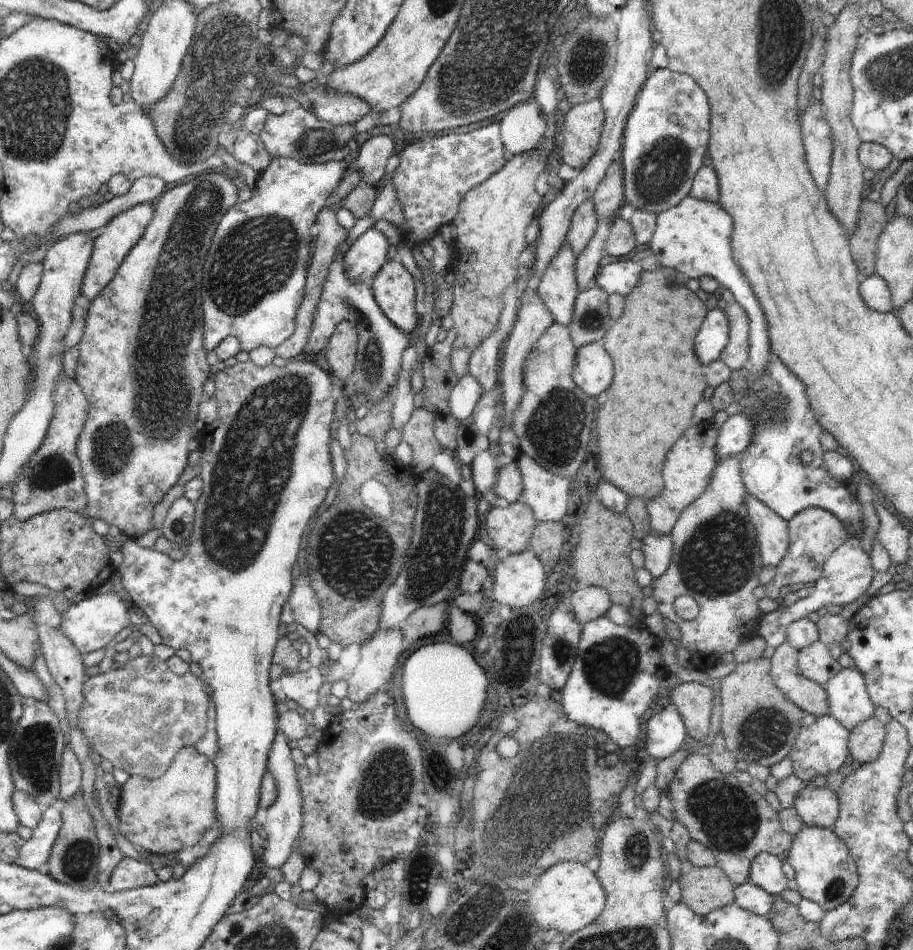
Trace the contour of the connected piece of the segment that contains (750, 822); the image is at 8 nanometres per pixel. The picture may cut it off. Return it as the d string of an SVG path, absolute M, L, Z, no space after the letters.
M704 754L688 755L667 787L668 798L674 805L676 821L688 829L691 840L697 841L712 852L712 856L716 858L716 866L735 886L750 882L750 866L756 856L769 853L778 857L792 848L793 838L781 828L779 814L771 808L769 802L752 786L739 782L737 777L720 774Z

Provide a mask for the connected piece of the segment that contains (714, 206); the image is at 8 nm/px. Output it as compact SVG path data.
M692 195L685 196L676 206L662 211L656 217L654 234L650 239L650 248L659 265L674 268L682 272L686 280L690 278L702 278L711 276L724 288L728 288L734 296L734 302L746 311L750 323L749 333L749 389L754 390L760 376L768 370L768 362L774 356L771 352L770 340L768 340L768 324L760 310L758 300L752 294L752 288L748 286L744 274L733 259L731 249L731 236L733 220L731 216L718 204Z

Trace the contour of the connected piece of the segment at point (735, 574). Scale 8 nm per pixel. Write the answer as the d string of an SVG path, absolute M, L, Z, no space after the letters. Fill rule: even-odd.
M728 456L719 461L704 494L684 508L676 521L670 534L672 540L670 567L663 576L654 579L651 586L654 590L654 600L658 605L657 612L678 626L682 633L680 642L691 652L691 662L695 669L708 670L721 662L722 655L733 653L743 641L758 635L763 613L754 596L754 589L759 586L758 576L763 566L756 530L751 525L750 512L744 502L746 492L748 490L740 472L740 456ZM684 595L694 598L700 610L698 616L690 621L679 619L672 608L676 598Z

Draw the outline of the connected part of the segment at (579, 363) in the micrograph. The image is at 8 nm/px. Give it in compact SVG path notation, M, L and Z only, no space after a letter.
M597 343L577 350L572 380L587 396L598 396L612 384L612 360Z

